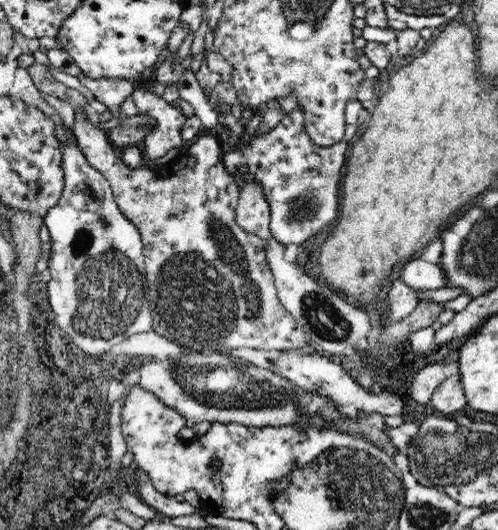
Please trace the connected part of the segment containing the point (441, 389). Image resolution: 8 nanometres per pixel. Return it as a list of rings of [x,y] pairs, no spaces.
[[[458,373],[448,376],[446,381],[436,388],[428,403],[433,408],[434,414],[452,417],[458,414],[458,410],[462,410],[467,404],[461,375]]]

